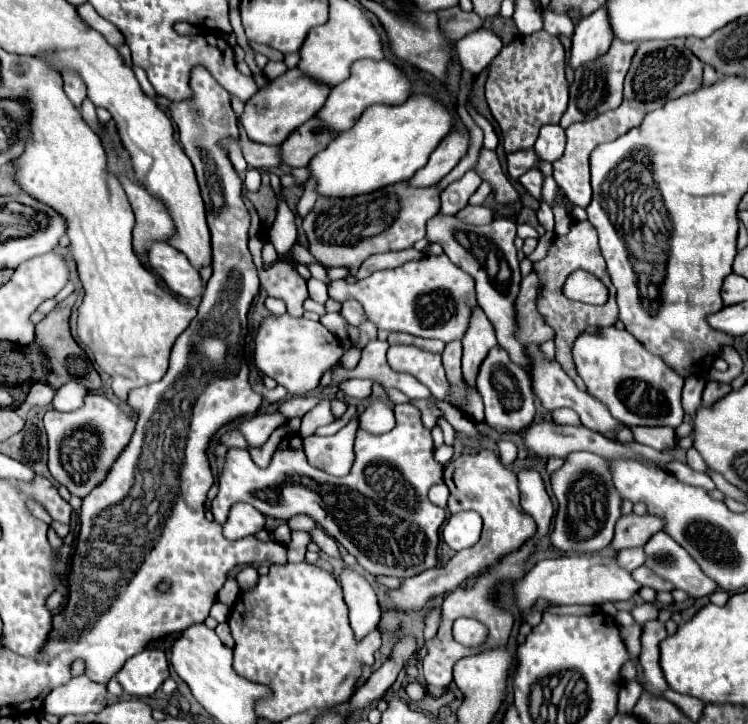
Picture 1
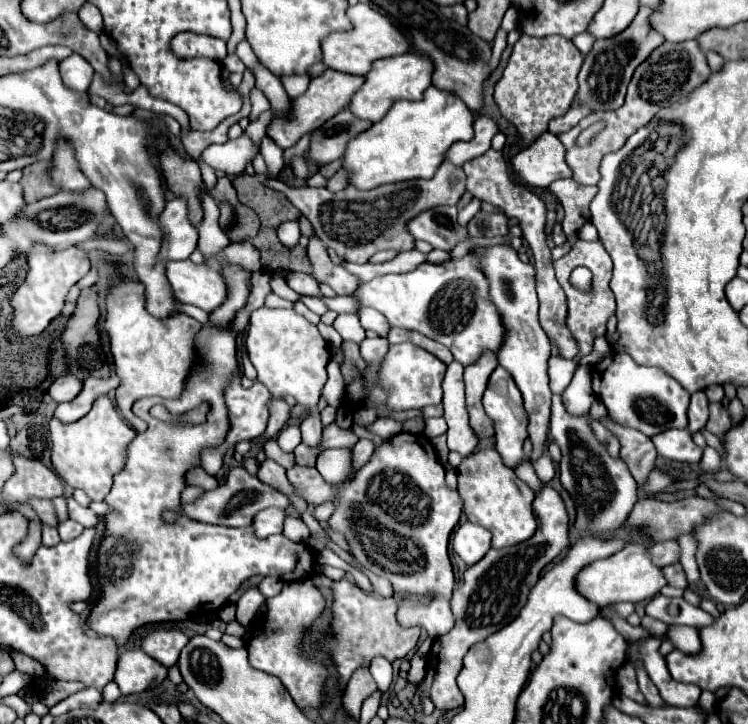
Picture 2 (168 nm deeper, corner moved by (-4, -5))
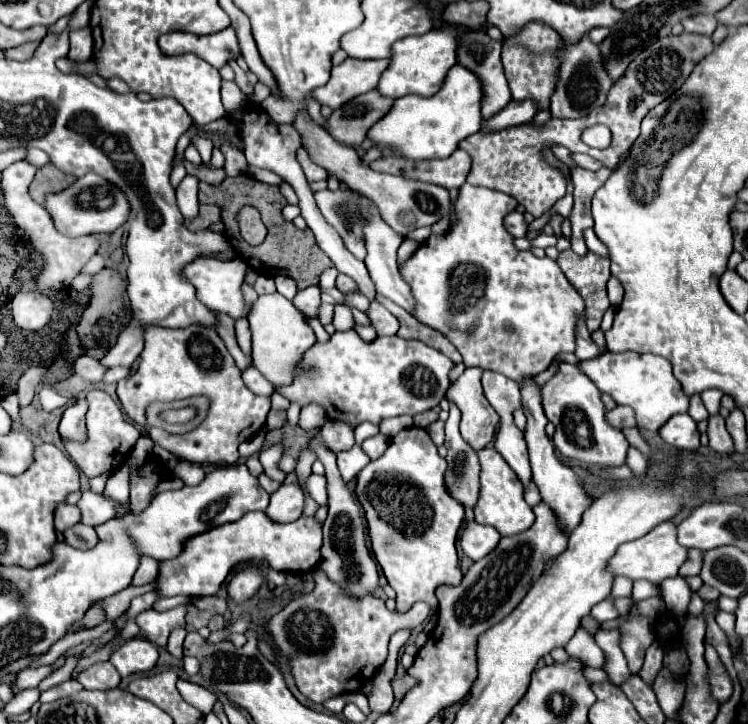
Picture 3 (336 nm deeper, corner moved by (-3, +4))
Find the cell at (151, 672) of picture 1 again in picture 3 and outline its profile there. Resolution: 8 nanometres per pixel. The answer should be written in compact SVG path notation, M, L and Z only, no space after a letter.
M133 638L125 642L119 650L115 650L109 662L117 668L117 672L123 678L127 678L129 674L149 672L151 668L155 668L157 658L159 658L159 652L151 642L143 638Z

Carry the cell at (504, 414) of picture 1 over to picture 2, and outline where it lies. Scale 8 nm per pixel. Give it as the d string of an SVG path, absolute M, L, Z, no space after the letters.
M496 367L494 373L490 375L490 381L488 381L488 387L484 391L484 409L488 413L488 417L494 421L496 425L496 451L500 453L502 461L506 467L514 469L516 465L520 465L520 461L524 461L524 451L522 451L522 443L524 439L528 437L526 433L526 427L528 427L528 415L524 411L524 405L522 405L522 395L514 383L514 379L510 377L510 373L504 369L504 367Z

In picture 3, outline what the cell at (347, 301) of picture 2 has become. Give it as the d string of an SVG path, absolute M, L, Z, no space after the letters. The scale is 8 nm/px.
M353 292L353 294L345 294L345 300L347 300L347 306L351 308L357 308L361 312L365 312L369 308L369 298L361 292Z

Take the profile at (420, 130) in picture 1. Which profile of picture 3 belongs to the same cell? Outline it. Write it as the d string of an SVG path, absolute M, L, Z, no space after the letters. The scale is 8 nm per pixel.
M455 64L437 94L429 98L403 96L393 102L391 110L375 122L367 138L381 150L381 158L405 158L405 160L435 160L447 158L457 150L459 140L479 132L481 128L481 84L473 72Z

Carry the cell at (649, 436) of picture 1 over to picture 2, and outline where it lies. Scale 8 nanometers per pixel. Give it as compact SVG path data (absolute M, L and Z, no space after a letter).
M668 429L666 433L660 433L652 437L658 455L670 459L670 461L682 461L682 463L698 463L703 455L703 449L692 441L692 435L688 429Z

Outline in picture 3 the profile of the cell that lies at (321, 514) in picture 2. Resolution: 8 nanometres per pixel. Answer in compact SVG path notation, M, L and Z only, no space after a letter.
M353 446L351 450L345 450L345 452L339 452L337 454L337 466L339 466L339 474L343 478L343 482L349 482L353 480L359 470L369 462L371 458L363 452L361 446Z

